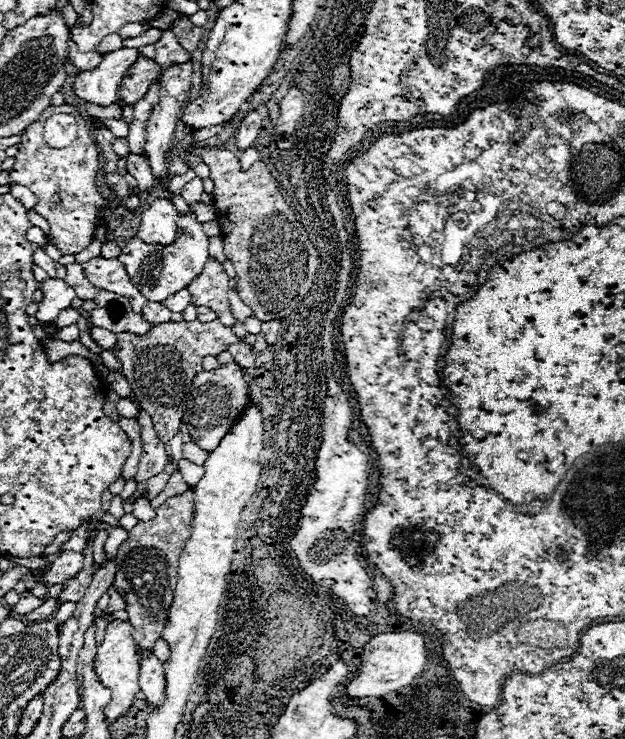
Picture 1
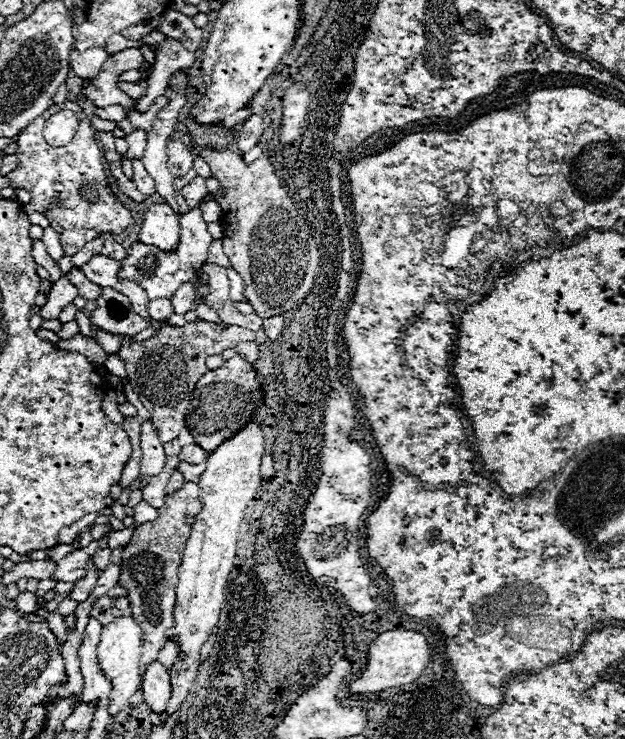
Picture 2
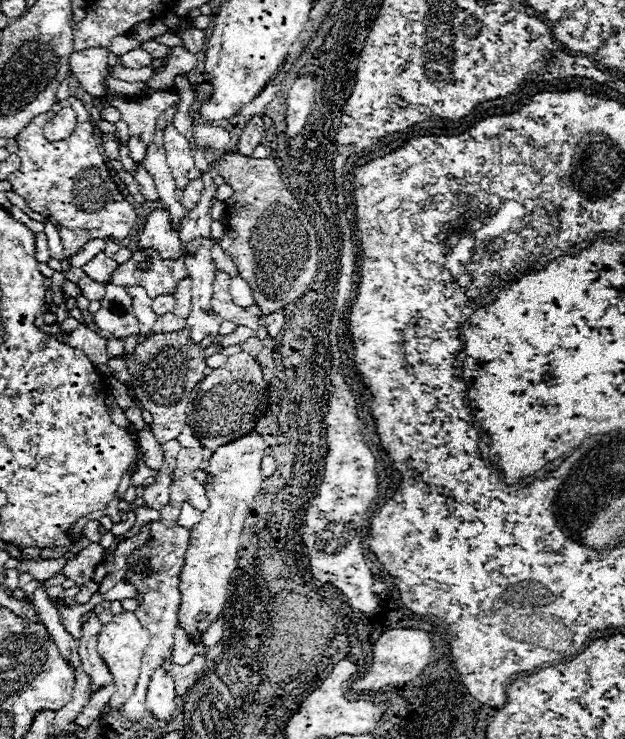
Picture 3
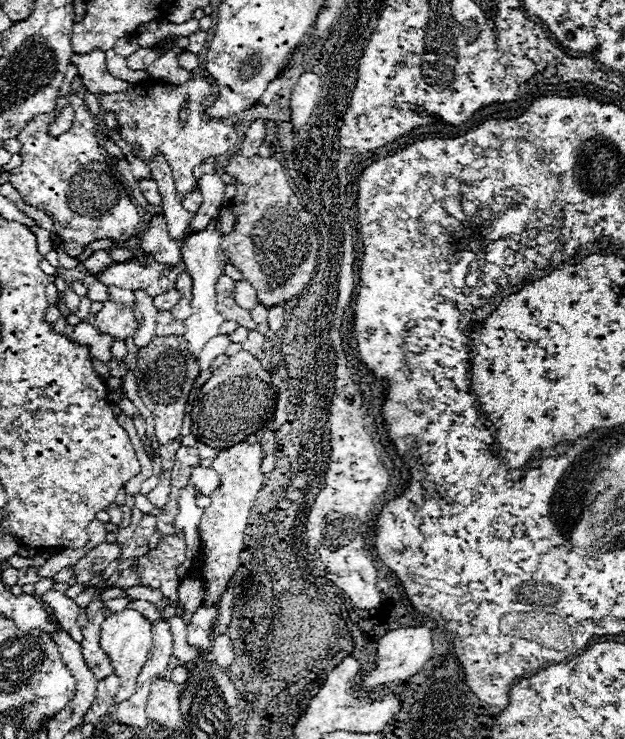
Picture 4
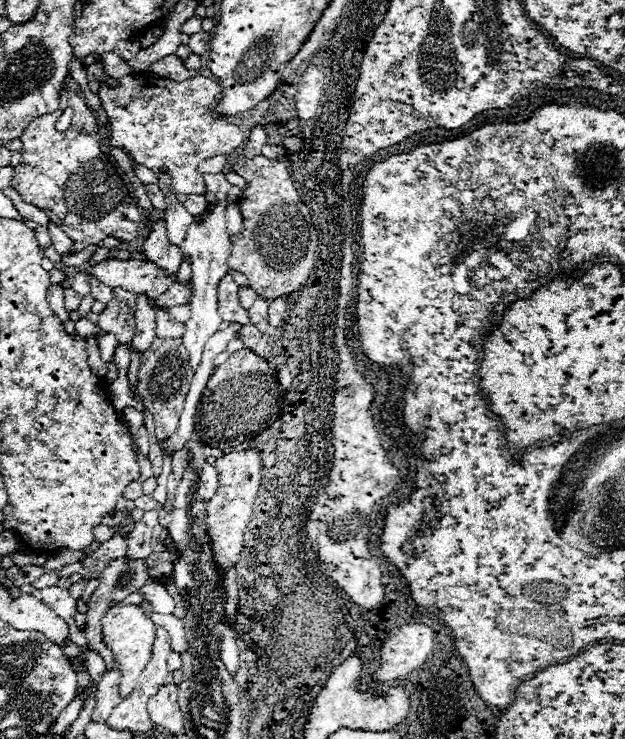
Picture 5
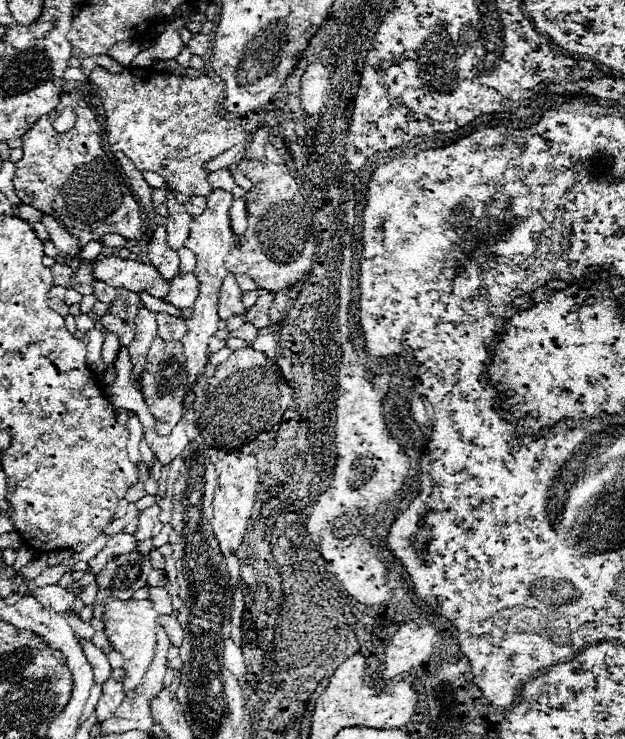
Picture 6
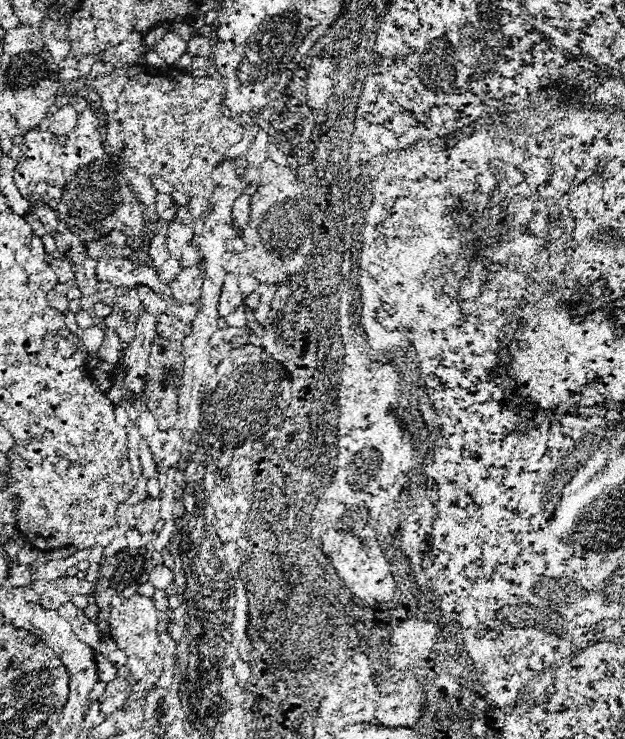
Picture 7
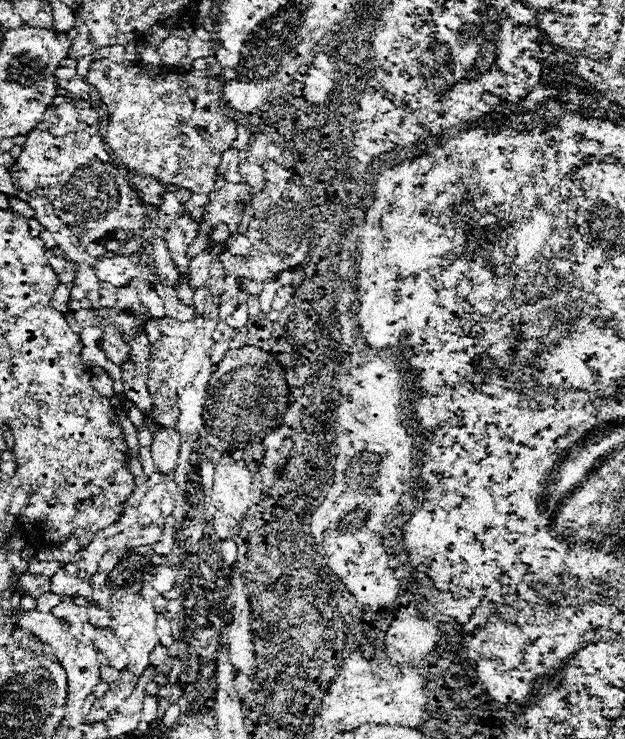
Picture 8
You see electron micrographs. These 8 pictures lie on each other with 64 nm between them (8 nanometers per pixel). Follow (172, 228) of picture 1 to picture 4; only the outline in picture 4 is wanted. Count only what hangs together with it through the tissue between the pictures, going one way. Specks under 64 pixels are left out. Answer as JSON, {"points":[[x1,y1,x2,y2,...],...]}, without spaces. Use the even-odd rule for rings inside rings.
{"points":[[154,216,150,220,150,228,146,230,140,244,142,244,144,254,152,254,154,260,158,260,160,264,178,266,182,262,180,246,178,246,178,242,170,240,164,216]]}

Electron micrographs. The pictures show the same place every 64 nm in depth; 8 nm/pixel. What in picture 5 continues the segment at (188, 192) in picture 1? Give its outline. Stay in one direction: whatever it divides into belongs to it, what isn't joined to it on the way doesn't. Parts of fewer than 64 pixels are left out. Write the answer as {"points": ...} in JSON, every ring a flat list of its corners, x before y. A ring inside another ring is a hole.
{"points":[[190,194,184,202,184,208,192,214,192,216,200,216,206,210,206,198,202,194]]}

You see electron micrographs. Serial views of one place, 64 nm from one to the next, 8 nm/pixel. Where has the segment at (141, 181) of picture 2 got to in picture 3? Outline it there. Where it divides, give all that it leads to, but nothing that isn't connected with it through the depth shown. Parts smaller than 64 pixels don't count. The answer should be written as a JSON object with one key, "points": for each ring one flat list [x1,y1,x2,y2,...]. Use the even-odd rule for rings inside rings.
{"points":[[140,166,138,172,134,172,134,178,136,178,136,182,138,182,140,194,142,194,148,202,156,202,156,200,158,200,158,192,156,192,156,186,154,186,152,176]]}

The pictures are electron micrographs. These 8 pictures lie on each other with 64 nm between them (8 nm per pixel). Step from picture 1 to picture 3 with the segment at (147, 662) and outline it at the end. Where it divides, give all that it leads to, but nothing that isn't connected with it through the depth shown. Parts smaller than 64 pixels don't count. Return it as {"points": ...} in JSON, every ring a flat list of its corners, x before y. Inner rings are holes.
{"points":[[158,668,148,684,148,696,146,696,146,710,164,722,172,722,176,714,176,690,174,680,170,674,166,674,162,668]]}

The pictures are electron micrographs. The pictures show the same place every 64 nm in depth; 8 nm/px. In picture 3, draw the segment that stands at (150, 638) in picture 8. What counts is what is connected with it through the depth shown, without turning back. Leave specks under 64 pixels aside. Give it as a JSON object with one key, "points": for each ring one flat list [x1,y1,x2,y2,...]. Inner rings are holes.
{"points":[[124,610,122,614,112,616,112,620,102,626,102,632,98,638,98,652,106,660,110,672,112,672,114,684,116,684,116,692,110,698,110,706,114,710,118,710,134,694,138,674,140,674,140,664,142,664,142,652,148,646,148,642,150,642,150,632,138,622,134,612]]}

